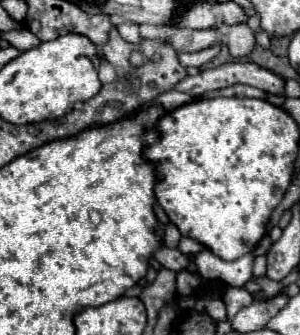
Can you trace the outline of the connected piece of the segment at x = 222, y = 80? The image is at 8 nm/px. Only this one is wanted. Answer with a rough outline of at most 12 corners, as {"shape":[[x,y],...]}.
{"shape":[[230,61],[182,79],[176,89],[202,95],[238,83],[284,93],[284,79],[258,63]]}

